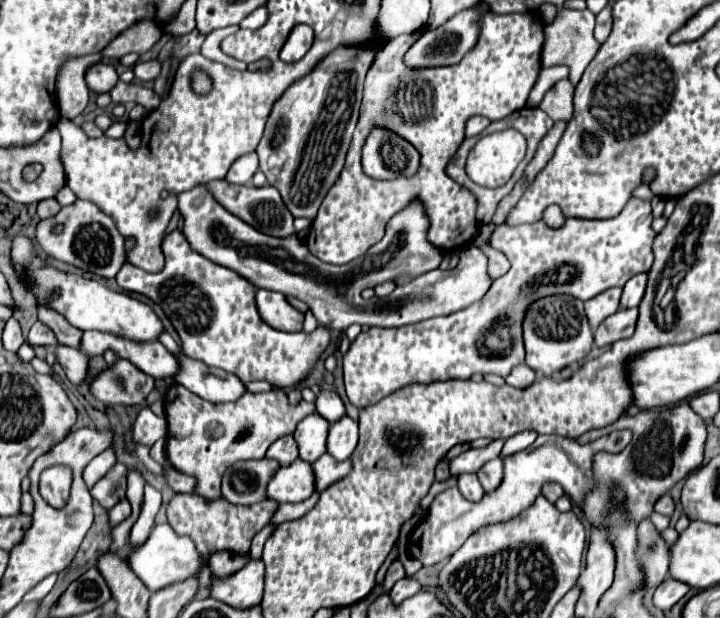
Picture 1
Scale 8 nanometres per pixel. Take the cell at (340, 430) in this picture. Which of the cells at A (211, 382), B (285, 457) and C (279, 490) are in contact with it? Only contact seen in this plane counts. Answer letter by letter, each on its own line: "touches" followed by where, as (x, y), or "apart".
A: apart
B: apart
C: apart

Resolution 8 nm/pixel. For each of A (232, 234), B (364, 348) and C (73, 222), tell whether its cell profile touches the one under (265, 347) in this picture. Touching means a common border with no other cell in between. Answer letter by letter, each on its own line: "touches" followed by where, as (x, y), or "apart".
A: touches (217, 262)
B: apart
C: touches (120, 268)

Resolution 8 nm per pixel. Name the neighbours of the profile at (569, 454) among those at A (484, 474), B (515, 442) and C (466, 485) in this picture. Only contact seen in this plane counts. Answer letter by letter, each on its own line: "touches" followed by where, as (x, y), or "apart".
A: touches (501, 477)
B: touches (520, 450)
C: touches (467, 498)

